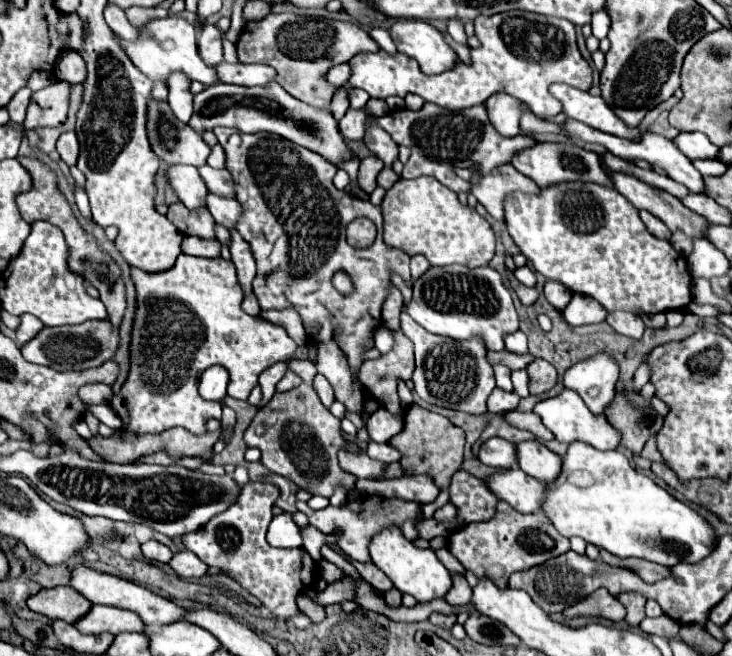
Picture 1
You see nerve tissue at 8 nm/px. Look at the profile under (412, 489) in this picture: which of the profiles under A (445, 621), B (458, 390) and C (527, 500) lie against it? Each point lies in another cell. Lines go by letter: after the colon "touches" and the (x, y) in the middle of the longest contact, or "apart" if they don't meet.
A: apart
B: apart
C: apart

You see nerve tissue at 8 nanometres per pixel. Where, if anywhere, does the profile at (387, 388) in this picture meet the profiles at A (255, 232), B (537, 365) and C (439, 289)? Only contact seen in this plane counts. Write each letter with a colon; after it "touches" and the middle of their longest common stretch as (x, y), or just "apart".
A: touches (360, 381)
B: apart
C: apart

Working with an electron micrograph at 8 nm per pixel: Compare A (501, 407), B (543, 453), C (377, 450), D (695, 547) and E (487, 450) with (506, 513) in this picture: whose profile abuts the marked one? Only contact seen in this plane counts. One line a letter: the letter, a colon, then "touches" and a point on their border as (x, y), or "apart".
A: apart
B: apart
C: apart
D: touches (553, 525)
E: apart

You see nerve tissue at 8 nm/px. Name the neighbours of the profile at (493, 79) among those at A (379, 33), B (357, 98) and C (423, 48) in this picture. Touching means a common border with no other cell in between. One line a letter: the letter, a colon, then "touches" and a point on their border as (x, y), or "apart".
A: touches (387, 51)
B: touches (362, 90)
C: touches (419, 65)

